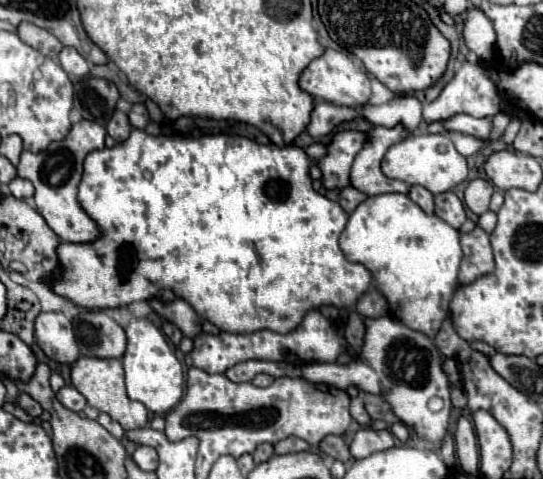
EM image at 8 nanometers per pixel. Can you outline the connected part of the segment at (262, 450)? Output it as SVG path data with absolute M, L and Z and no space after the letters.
M271 443L259 445L259 447L255 449L255 453L253 453L255 463L263 463L263 461L267 461L269 457L273 457L273 445L271 445Z

